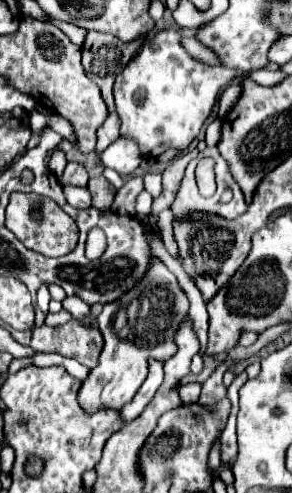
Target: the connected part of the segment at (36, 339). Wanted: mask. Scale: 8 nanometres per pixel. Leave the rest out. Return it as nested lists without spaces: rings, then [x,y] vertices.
[[[68,321],[58,327],[42,325],[32,331],[30,347],[44,353],[60,353],[72,357],[86,367],[96,367],[102,351],[102,335],[98,327],[84,327],[78,321]]]

